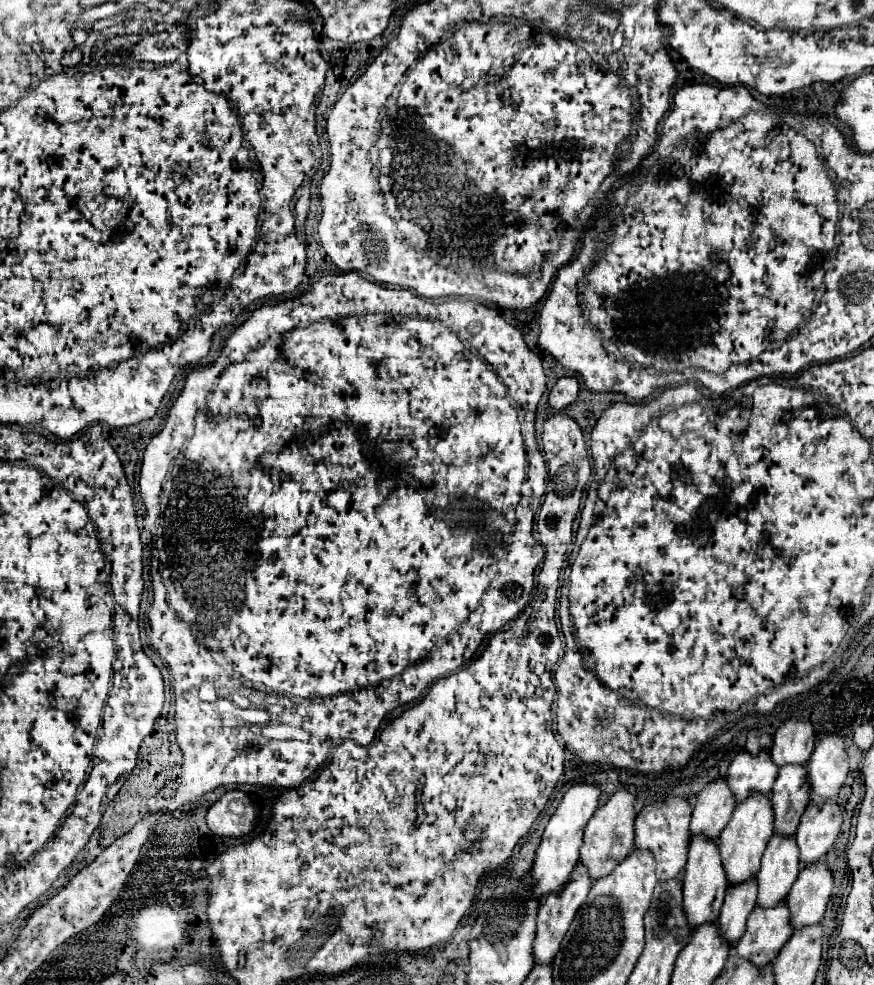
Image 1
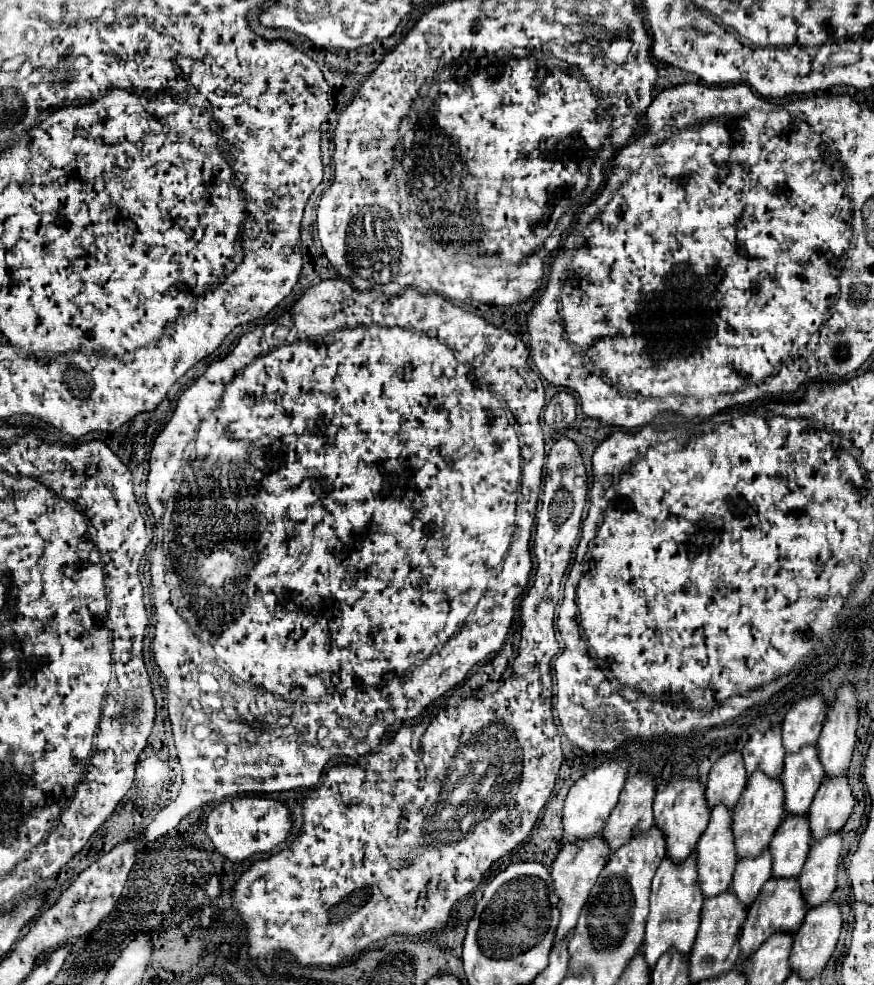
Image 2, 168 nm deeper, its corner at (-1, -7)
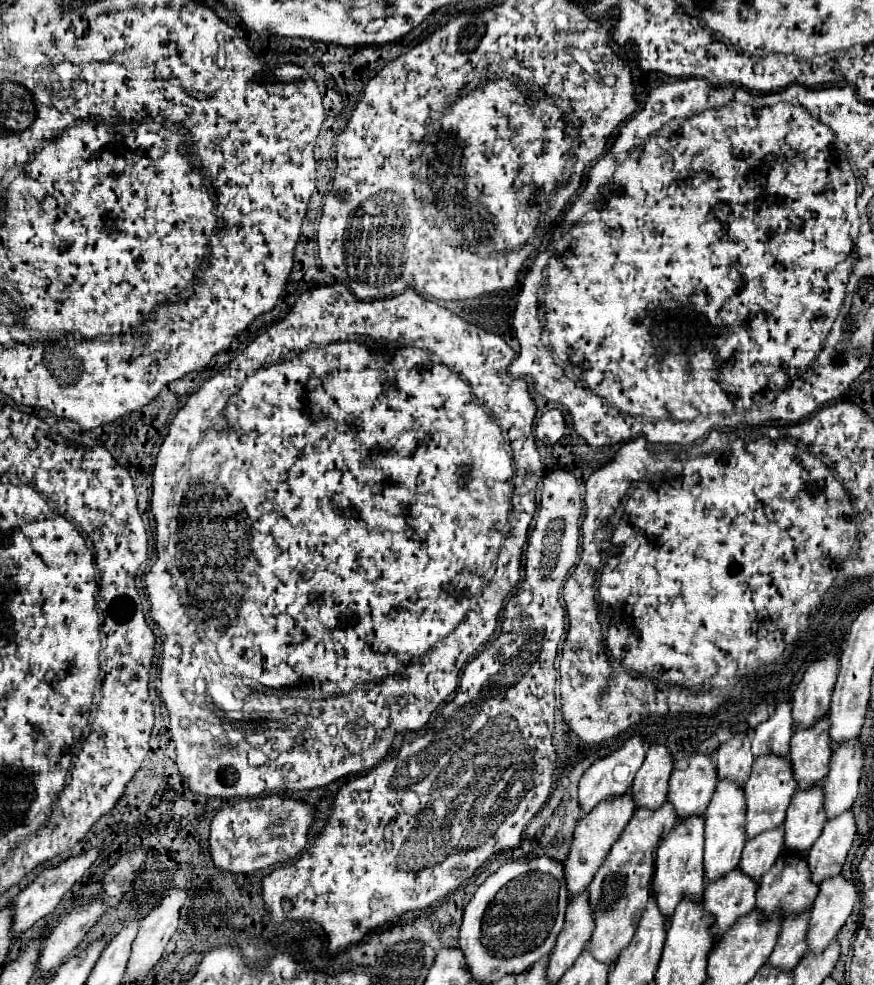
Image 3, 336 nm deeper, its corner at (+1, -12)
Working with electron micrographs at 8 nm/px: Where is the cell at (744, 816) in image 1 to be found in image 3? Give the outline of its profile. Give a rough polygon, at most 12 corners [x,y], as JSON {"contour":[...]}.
{"contour":[[759,756],[747,784],[749,838],[783,824],[797,790],[787,756]]}

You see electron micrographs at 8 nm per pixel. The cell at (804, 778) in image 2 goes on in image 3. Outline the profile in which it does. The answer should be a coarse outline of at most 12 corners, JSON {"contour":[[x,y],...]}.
{"contour":[[829,718],[797,728],[789,760],[799,788],[829,774]]}

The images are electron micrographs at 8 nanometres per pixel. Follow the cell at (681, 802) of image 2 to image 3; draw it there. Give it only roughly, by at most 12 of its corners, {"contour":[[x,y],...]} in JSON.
{"contour":[[707,754],[673,772],[667,802],[681,820],[705,814],[719,778]]}

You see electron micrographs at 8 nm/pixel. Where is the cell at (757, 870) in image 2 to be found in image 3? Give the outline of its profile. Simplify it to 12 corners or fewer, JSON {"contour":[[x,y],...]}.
{"contour":[[783,824],[745,842],[739,868],[759,880],[783,852]]}

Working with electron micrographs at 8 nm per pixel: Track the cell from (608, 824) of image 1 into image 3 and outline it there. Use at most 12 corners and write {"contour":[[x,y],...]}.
{"contour":[[653,744],[631,788],[637,806],[665,804],[673,760]]}

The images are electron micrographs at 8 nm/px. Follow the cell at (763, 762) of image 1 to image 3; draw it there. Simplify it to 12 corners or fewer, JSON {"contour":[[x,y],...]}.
{"contour":[[791,702],[775,706],[753,730],[753,756],[787,756]]}

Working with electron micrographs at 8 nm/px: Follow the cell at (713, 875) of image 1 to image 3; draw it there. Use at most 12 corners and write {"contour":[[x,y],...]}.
{"contour":[[719,780],[705,814],[705,878],[737,868],[745,796]]}

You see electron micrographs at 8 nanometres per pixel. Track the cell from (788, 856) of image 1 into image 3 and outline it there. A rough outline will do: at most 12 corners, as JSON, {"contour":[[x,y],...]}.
{"contour":[[823,786],[797,790],[785,848],[803,856],[827,822]]}

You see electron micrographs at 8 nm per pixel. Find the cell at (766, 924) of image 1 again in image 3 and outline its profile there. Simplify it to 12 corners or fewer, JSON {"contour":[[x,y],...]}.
{"contour":[[785,852],[759,880],[757,908],[811,908],[819,886],[807,860]]}

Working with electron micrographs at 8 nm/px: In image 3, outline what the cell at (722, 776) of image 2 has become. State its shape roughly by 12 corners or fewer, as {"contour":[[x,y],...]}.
{"contour":[[739,732],[715,754],[719,780],[747,782],[749,736]]}

